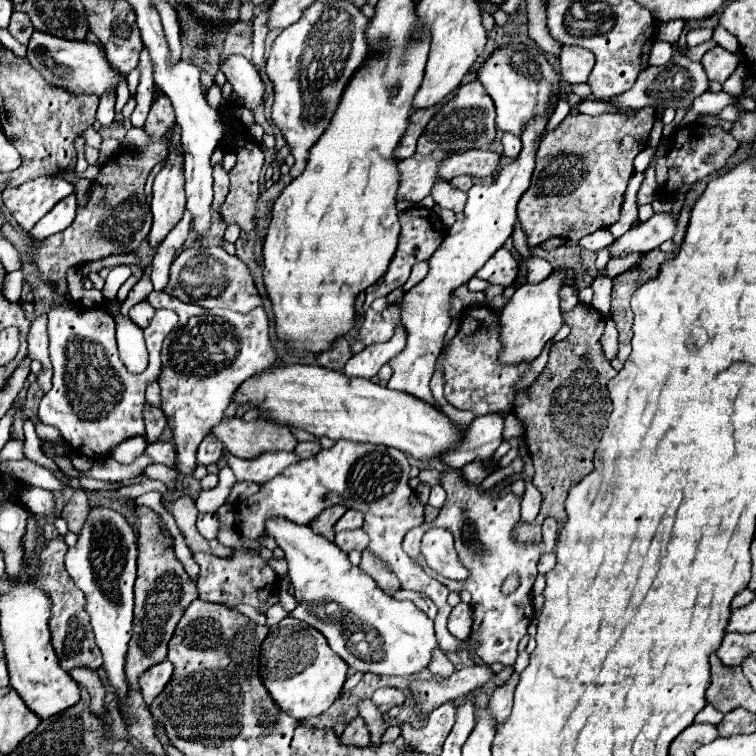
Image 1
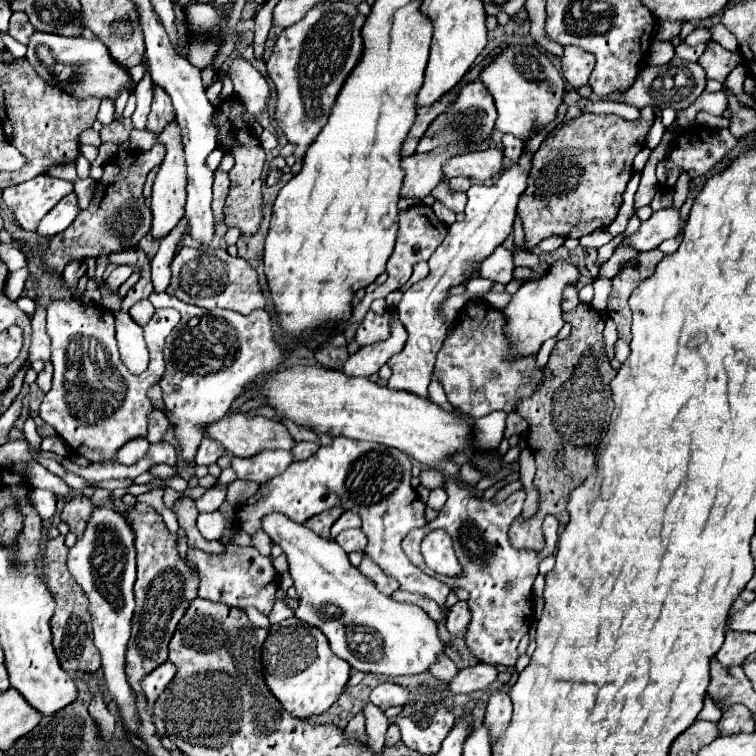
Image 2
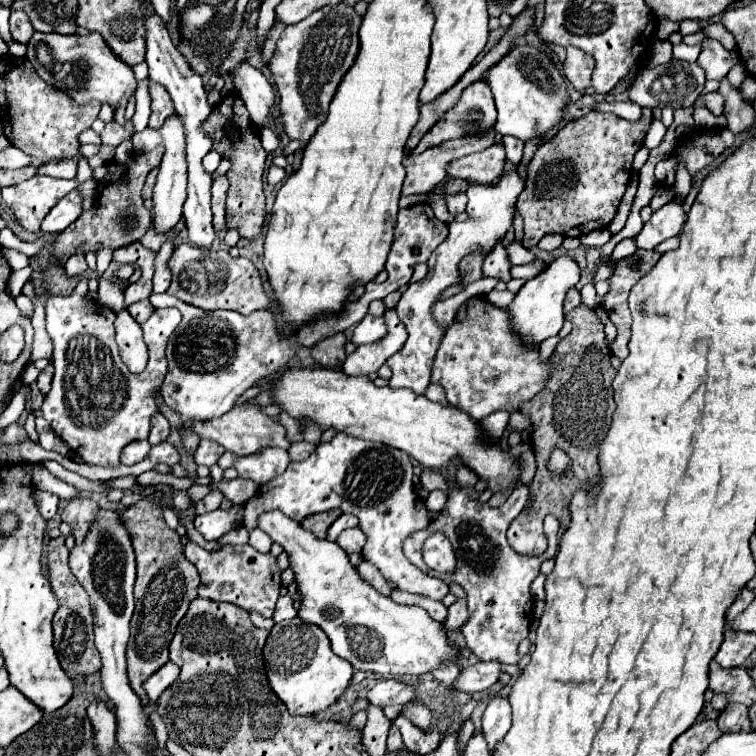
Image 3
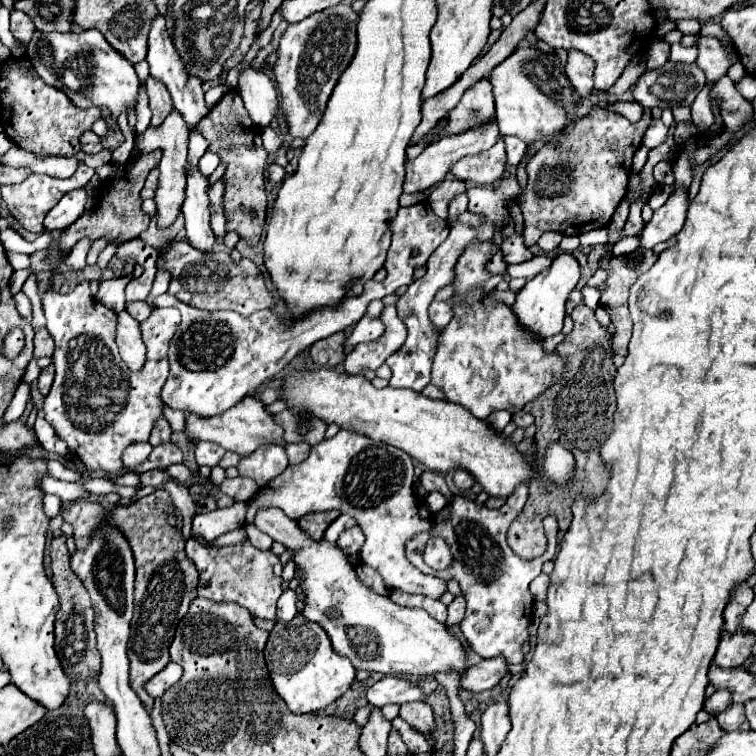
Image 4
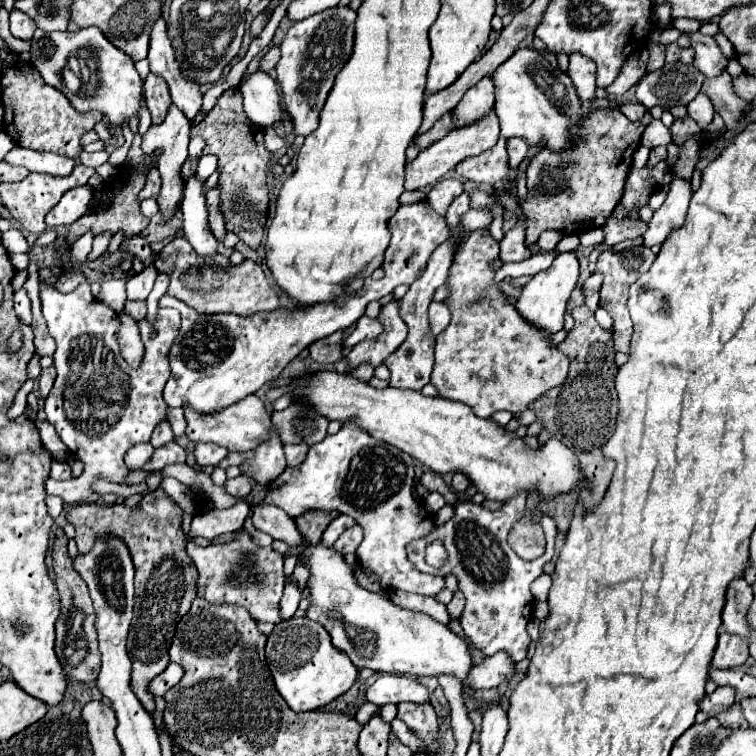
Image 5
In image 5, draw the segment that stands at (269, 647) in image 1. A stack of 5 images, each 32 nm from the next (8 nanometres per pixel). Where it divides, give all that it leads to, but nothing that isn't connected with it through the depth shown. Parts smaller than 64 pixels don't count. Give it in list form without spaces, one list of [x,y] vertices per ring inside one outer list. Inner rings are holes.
[[[306,616],[290,618],[274,626],[266,642],[266,660],[278,692],[294,712],[318,710],[342,696],[358,680],[358,668],[348,660],[348,654],[334,648],[328,632]]]

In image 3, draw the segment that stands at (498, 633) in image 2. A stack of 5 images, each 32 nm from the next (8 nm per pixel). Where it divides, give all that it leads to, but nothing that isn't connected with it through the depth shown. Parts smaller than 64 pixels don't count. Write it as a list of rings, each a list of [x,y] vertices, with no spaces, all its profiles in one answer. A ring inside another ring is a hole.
[[[518,484],[508,500],[500,508],[490,508],[488,504],[480,504],[468,496],[468,490],[456,488],[450,490],[448,502],[442,508],[440,516],[422,532],[414,532],[404,542],[406,558],[418,566],[424,574],[432,570],[422,560],[422,544],[432,532],[442,532],[448,536],[454,552],[456,552],[456,572],[438,572],[444,582],[458,582],[466,592],[468,602],[468,620],[462,626],[462,634],[466,638],[468,648],[480,660],[500,660],[504,664],[518,664],[520,652],[518,644],[528,636],[528,626],[532,622],[534,600],[530,594],[532,580],[540,574],[540,564],[548,558],[556,556],[558,550],[560,523],[555,516],[548,515],[543,522],[547,538],[547,548],[540,556],[520,556],[506,542],[506,530],[510,522],[524,510],[528,500],[528,488]]]

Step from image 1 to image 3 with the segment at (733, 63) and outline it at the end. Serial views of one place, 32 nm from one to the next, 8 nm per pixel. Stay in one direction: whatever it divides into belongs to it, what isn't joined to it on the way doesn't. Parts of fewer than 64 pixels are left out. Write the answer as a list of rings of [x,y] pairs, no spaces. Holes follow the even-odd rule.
[[[712,38],[702,40],[702,52],[696,64],[704,68],[706,80],[722,80],[736,62],[740,62],[740,56],[736,50],[730,52],[718,40],[712,40]]]

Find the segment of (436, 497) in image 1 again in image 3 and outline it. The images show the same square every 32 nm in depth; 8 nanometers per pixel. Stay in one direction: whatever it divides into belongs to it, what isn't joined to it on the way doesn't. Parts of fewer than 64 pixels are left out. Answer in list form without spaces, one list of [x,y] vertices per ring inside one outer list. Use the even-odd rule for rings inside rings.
[[[434,490],[434,492],[430,492],[430,496],[426,498],[426,508],[428,508],[428,510],[432,510],[432,512],[440,512],[440,510],[444,508],[446,500],[448,500],[448,496],[446,496],[444,492]]]

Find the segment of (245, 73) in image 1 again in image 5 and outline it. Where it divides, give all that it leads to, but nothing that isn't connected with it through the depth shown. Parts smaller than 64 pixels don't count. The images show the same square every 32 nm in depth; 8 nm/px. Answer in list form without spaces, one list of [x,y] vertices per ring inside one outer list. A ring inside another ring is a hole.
[[[250,74],[240,82],[240,92],[244,96],[244,112],[254,124],[270,128],[284,120],[286,112],[282,108],[282,98],[276,80],[270,74]]]

